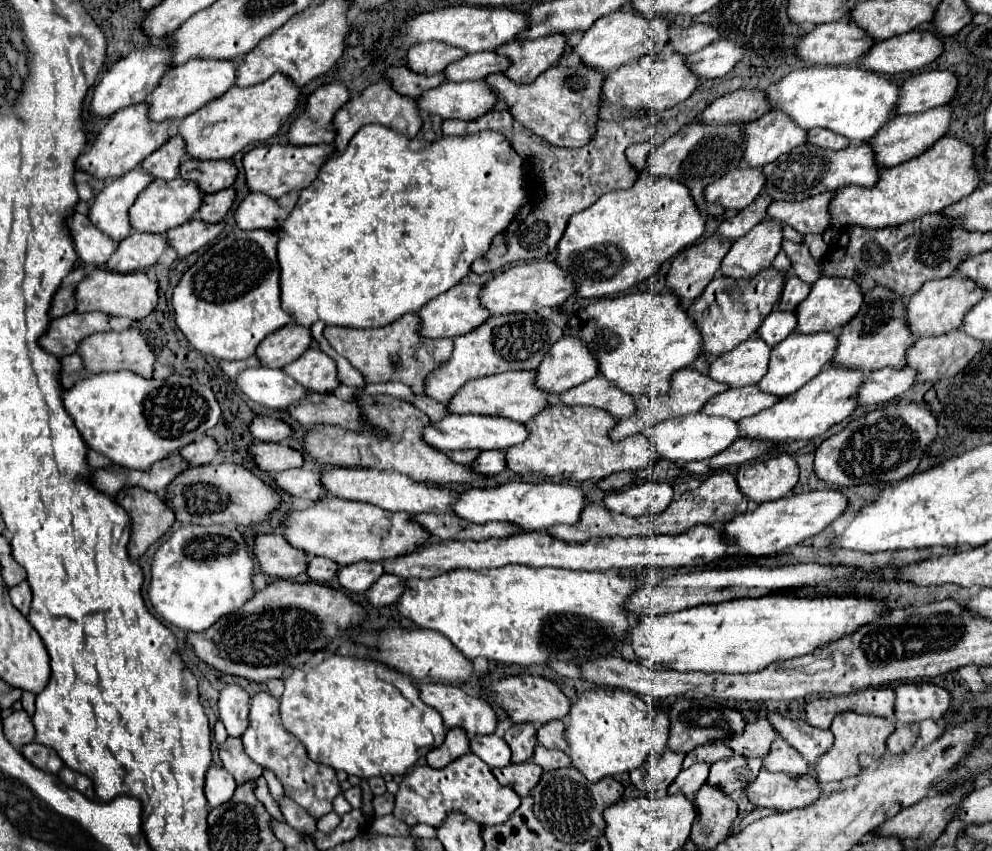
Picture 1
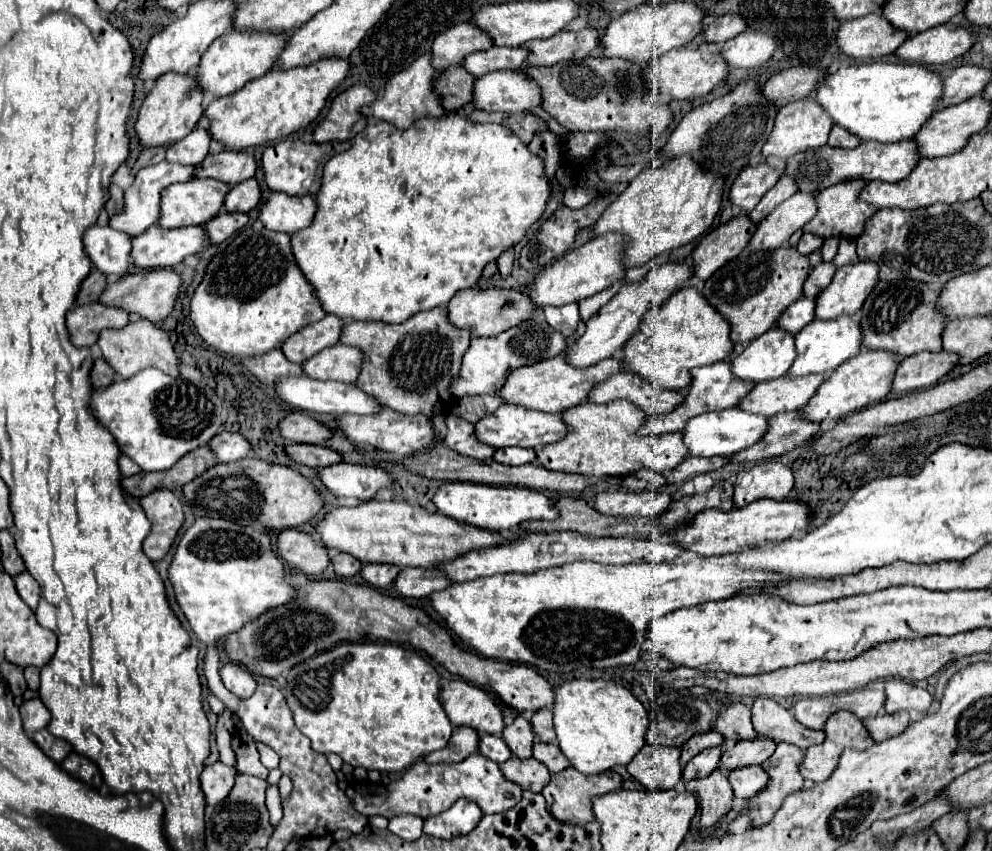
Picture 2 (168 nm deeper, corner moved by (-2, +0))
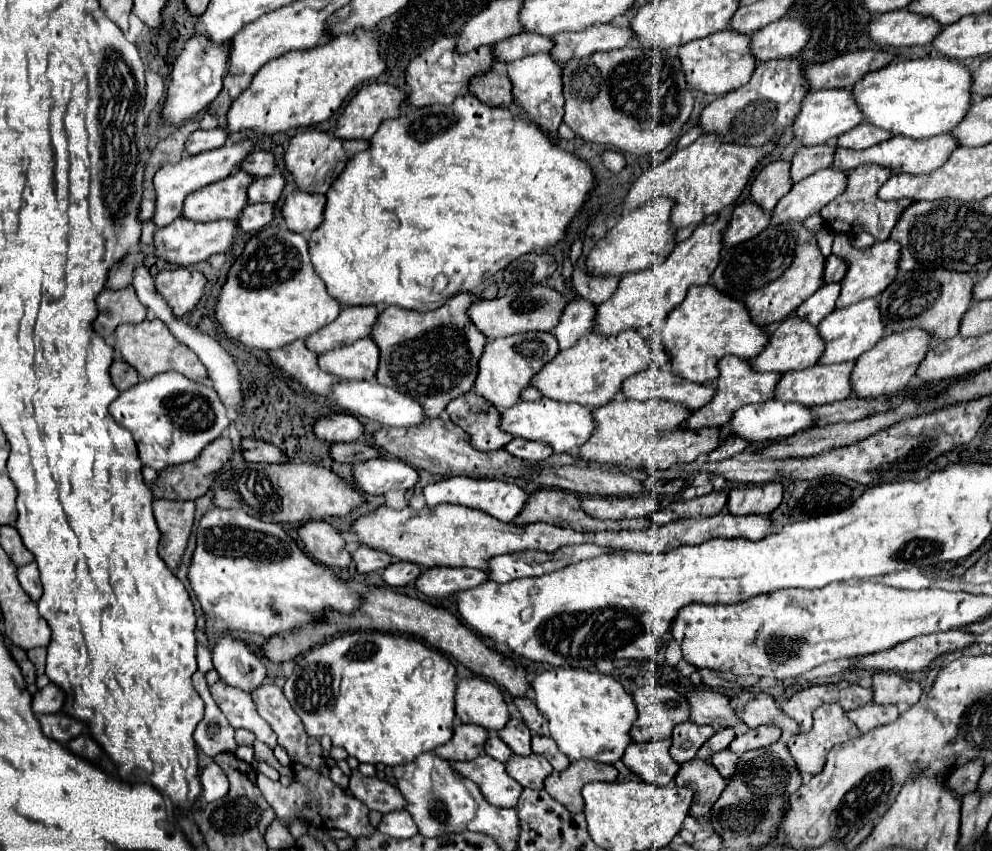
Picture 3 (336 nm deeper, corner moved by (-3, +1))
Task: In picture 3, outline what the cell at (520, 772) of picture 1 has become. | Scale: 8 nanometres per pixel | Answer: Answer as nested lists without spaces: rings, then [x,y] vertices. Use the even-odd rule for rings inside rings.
[[[512,755],[506,763],[506,771],[512,779],[516,779],[522,787],[528,789],[542,789],[544,779],[552,773],[552,765],[542,755]]]

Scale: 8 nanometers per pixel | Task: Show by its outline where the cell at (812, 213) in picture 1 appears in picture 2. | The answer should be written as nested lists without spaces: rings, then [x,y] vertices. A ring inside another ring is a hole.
[[[839,182],[831,188],[819,192],[815,196],[817,214],[815,214],[815,218],[811,218],[811,222],[807,222],[807,226],[803,226],[803,232],[811,232],[811,234],[817,234],[821,238],[833,238],[833,236],[857,238],[863,232],[865,220],[875,212],[865,202],[857,202],[857,194],[863,186],[865,186],[863,182]]]

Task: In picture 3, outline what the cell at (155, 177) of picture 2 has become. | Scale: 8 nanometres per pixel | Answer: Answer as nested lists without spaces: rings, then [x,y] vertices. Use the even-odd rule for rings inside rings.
[[[242,139],[238,143],[232,143],[232,145],[224,145],[224,147],[218,147],[218,149],[212,149],[212,151],[206,151],[206,153],[200,153],[200,155],[186,155],[182,157],[180,163],[176,165],[164,165],[158,169],[156,177],[154,177],[154,189],[156,189],[156,215],[154,215],[154,223],[158,227],[166,227],[170,225],[174,219],[182,217],[182,205],[184,205],[184,199],[210,185],[210,183],[216,183],[220,179],[226,179],[230,175],[234,175],[236,171],[240,171],[240,165],[242,161],[256,149],[256,141],[252,139]]]

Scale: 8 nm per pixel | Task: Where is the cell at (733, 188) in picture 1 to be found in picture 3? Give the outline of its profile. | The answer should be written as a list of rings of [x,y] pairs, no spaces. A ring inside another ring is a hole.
[[[774,161],[764,167],[752,183],[752,199],[770,215],[778,201],[792,189],[790,179],[790,163]]]

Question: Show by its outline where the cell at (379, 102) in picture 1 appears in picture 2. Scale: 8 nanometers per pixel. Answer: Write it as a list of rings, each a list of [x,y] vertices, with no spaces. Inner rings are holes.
[[[423,54],[407,70],[395,74],[395,78],[391,78],[387,82],[385,92],[383,92],[381,98],[377,98],[373,104],[361,108],[363,116],[369,118],[369,120],[385,120],[385,122],[397,126],[399,130],[407,130],[413,122],[417,122],[421,118],[439,118],[439,116],[443,116],[445,110],[439,106],[439,98],[435,98],[435,92],[431,90],[431,82],[433,82],[435,74],[437,72],[431,68],[429,54]]]

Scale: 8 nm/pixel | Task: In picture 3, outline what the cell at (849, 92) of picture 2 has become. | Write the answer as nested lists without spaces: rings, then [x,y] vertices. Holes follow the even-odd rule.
[[[950,57],[894,61],[866,75],[854,85],[854,97],[866,115],[866,123],[888,129],[894,135],[926,139],[950,133],[972,107],[972,73]]]

